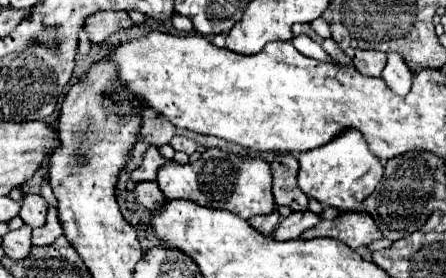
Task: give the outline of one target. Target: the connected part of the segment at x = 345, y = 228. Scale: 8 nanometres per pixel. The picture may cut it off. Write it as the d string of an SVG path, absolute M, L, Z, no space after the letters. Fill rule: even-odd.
M350 211L338 215L332 223L318 223L316 227L304 231L302 235L302 239L314 239L314 237L334 237L344 245L356 249L360 245L370 245L382 239L382 233L368 213Z

